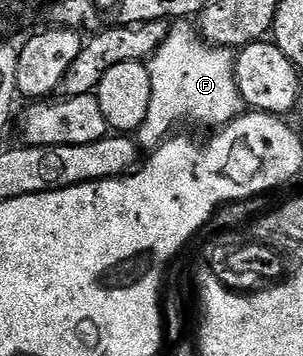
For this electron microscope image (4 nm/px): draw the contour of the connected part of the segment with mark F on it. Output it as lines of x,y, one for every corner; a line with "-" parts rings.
171,23
169,34
148,61
152,78
152,102
136,133
139,149
158,148
170,139
177,129
174,127
185,120
191,120
194,124
207,124
210,130
217,130
243,115
242,95
234,77
234,58
235,53
231,49
215,48
206,43
193,23

